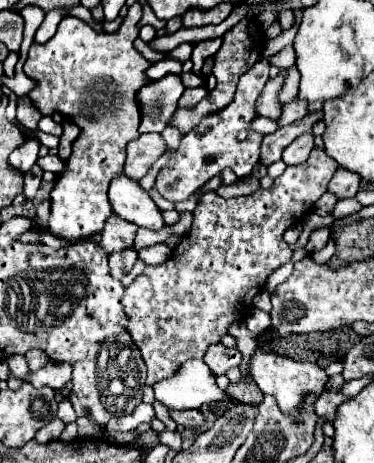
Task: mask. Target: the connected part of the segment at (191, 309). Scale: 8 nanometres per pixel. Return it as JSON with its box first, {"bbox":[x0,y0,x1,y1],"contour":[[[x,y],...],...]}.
{"bbox":[123,147,339,385],"contour":[[[315,147],[303,165],[287,167],[285,173],[275,179],[271,189],[257,189],[247,197],[223,199],[209,191],[201,197],[193,211],[193,225],[181,243],[173,249],[173,255],[161,263],[145,267],[143,273],[125,289],[123,307],[129,319],[127,331],[133,343],[139,347],[147,367],[147,385],[155,385],[175,371],[189,357],[203,357],[205,347],[219,343],[233,321],[243,319],[243,309],[253,307],[253,297],[263,289],[267,277],[285,265],[293,251],[283,241],[283,231],[297,223],[303,215],[311,212],[315,202],[327,191],[327,185],[339,165],[325,155],[323,149]]]}

